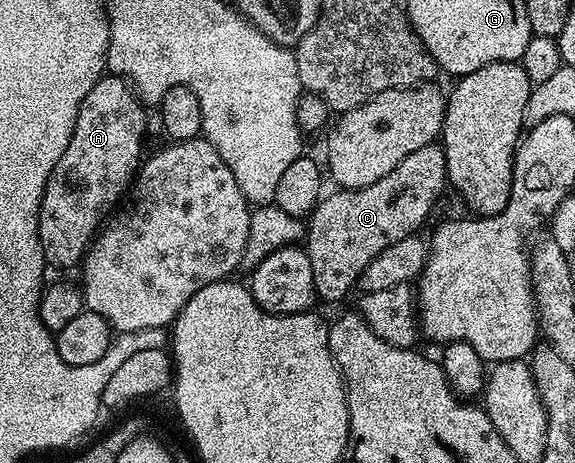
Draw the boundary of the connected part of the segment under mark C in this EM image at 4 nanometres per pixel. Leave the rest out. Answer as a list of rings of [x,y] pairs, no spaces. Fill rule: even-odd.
[[[427,143],[422,149],[414,149],[410,157],[398,161],[386,177],[374,181],[374,185],[366,185],[362,189],[346,191],[333,190],[333,195],[325,194],[317,203],[312,214],[306,219],[306,250],[310,257],[310,269],[314,269],[314,289],[317,300],[325,299],[328,303],[336,303],[348,295],[348,290],[355,288],[360,274],[382,250],[402,241],[408,235],[415,235],[420,226],[428,219],[428,214],[436,207],[444,187],[448,183],[448,170],[443,146]]]

